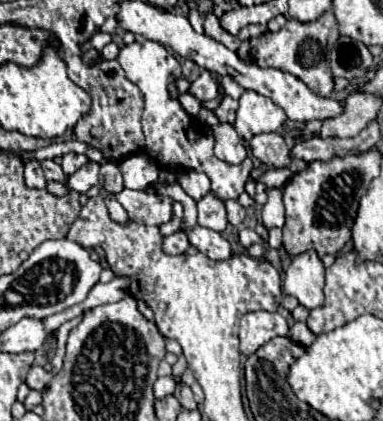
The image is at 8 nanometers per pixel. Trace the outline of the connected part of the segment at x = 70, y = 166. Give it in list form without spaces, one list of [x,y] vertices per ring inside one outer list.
[[[66,153],[66,155],[62,157],[62,169],[64,169],[64,173],[66,173],[66,175],[72,175],[72,173],[74,173],[74,171],[78,171],[86,161],[88,161],[88,157],[86,157],[86,155]]]

